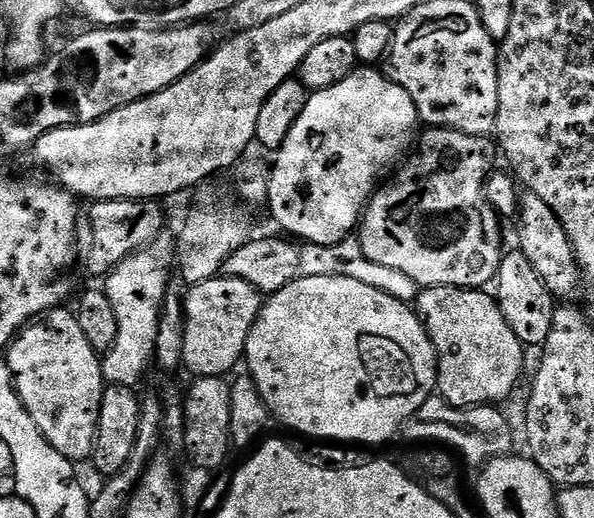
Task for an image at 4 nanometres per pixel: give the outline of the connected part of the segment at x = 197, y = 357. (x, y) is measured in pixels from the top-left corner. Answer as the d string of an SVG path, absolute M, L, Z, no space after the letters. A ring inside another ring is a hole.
M220 273L215 278L187 288L184 301L184 362L192 377L224 377L244 359L250 329L262 306L262 296L254 285Z

